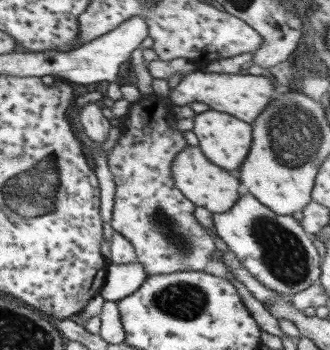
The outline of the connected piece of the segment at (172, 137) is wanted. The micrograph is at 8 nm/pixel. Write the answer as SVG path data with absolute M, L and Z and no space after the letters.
M143 96L135 104L131 104L122 116L122 124L118 141L108 152L108 170L114 180L115 191L110 226L114 231L128 240L134 248L136 262L142 264L146 277L154 274L172 274L172 272L200 271L206 268L208 260L216 254L216 245L206 234L192 215L194 204L174 186L170 175L172 158L186 148L185 136L174 127L173 107L164 102L160 96Z

